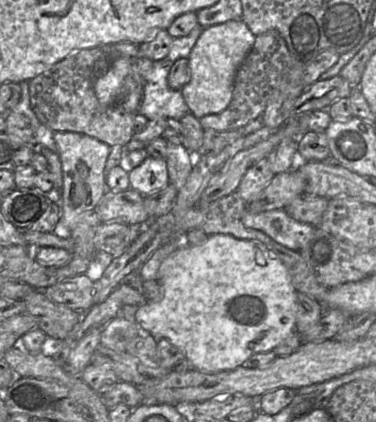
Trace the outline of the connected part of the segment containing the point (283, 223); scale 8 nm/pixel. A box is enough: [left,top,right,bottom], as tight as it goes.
[242,209,316,251]

